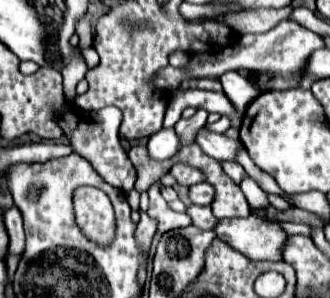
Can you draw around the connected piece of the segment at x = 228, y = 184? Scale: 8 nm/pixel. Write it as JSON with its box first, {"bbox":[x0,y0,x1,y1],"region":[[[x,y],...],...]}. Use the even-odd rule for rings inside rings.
{"bbox":[177,144,251,220],"region":[[[197,144],[189,146],[189,150],[181,150],[181,158],[177,158],[177,162],[189,162],[191,166],[205,170],[207,182],[215,186],[215,200],[211,208],[219,220],[221,218],[243,218],[245,214],[251,212],[241,188],[221,170],[221,164],[209,158],[207,154],[203,154]]]}

